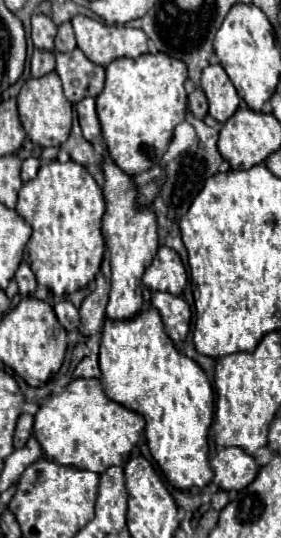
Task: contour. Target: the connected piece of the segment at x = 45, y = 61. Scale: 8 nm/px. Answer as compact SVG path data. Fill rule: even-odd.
M34 49L32 53L32 77L42 77L54 71L54 53L44 49Z

